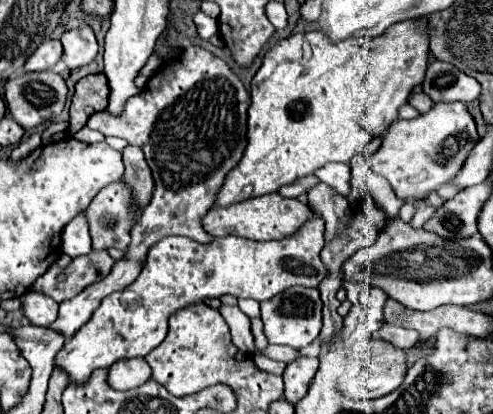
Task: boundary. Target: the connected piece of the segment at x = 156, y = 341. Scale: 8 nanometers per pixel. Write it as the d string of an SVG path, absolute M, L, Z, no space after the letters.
M314 211L314 217L284 241L252 241L228 235L212 237L210 243L198 243L190 237L164 237L148 251L138 279L126 289L108 295L90 321L66 341L56 355L56 365L70 375L70 381L86 381L98 367L106 369L118 359L148 355L164 341L168 319L188 305L220 299L222 295L266 301L294 285L318 287L326 275L320 261L324 229L323 219Z

